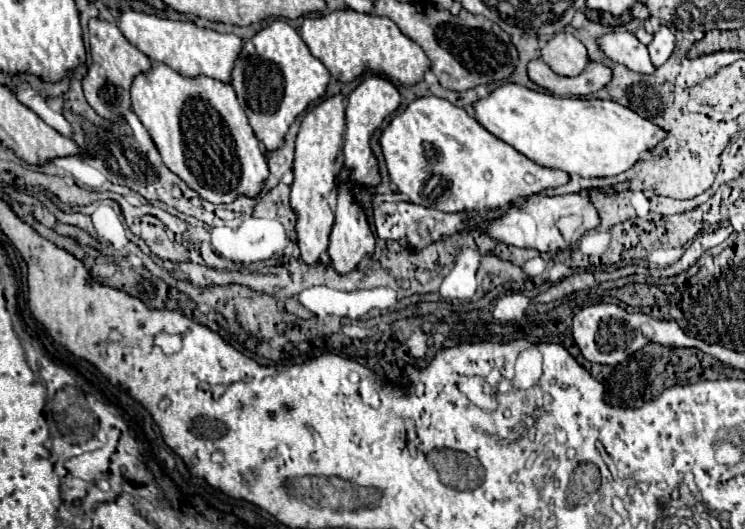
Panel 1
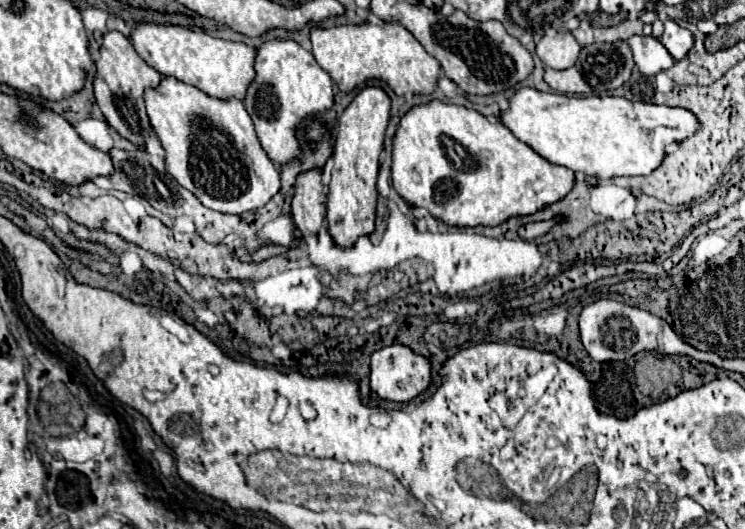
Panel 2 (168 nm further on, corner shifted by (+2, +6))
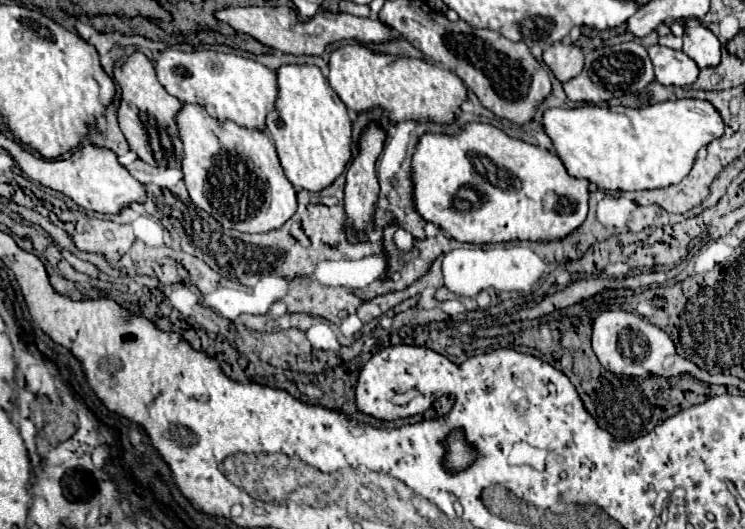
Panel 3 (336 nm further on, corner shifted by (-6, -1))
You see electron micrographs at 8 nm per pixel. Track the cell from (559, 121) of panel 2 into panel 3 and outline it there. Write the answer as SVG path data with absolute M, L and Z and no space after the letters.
M682 98L682 100L666 100L660 104L652 104L646 108L628 108L628 114L600 108L600 106L578 106L578 108L550 108L544 112L544 128L546 134L554 142L554 150L564 162L566 170L574 178L586 178L602 190L654 190L678 184L696 160L700 148L722 136L724 122L720 112L708 100L698 98Z

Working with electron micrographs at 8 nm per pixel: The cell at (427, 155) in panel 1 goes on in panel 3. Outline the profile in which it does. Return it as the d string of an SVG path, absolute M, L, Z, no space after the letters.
M472 122L468 124L460 134L456 136L446 136L446 134L424 134L418 142L414 160L412 160L412 168L414 168L414 202L416 202L416 210L418 214L426 220L436 224L438 228L442 228L450 238L458 240L458 242L468 242L468 244L498 244L498 242L512 242L512 240L532 240L532 242L556 242L566 238L568 234L572 234L574 230L580 228L580 224L586 220L588 214L588 180L580 180L574 178L566 172L562 160L548 152L542 150L534 144L526 144L518 138L510 138L508 134L504 134L502 130L490 126L490 124L480 124L480 122Z

